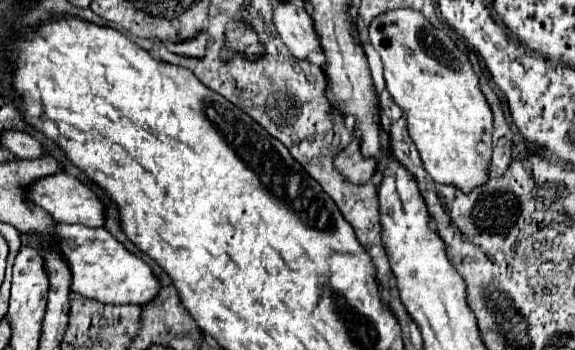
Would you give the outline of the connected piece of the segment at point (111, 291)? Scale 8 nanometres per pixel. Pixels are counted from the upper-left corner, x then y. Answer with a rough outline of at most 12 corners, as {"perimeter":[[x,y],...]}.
{"perimeter":[[58,224],[72,292],[144,306],[152,268],[106,228]]}

